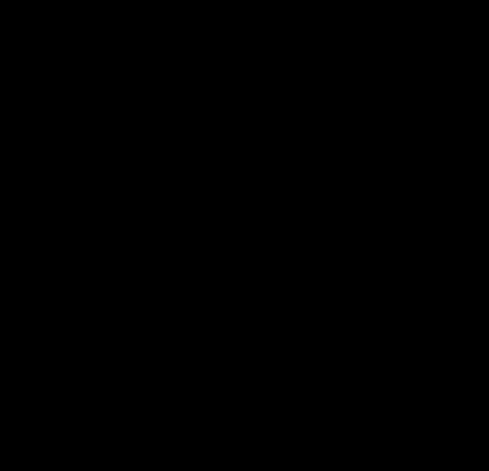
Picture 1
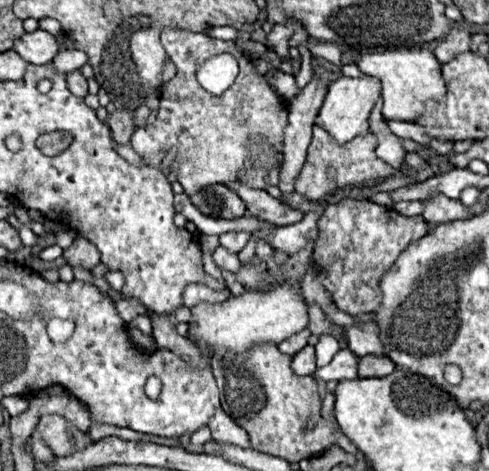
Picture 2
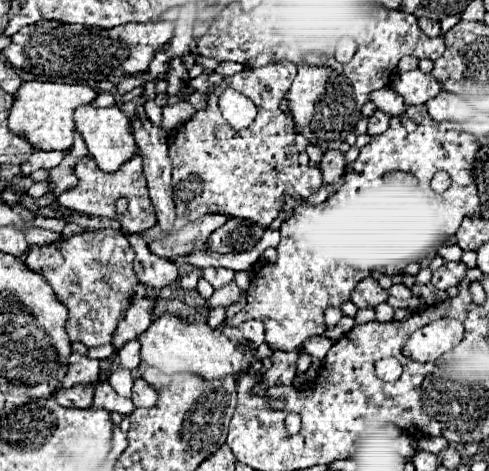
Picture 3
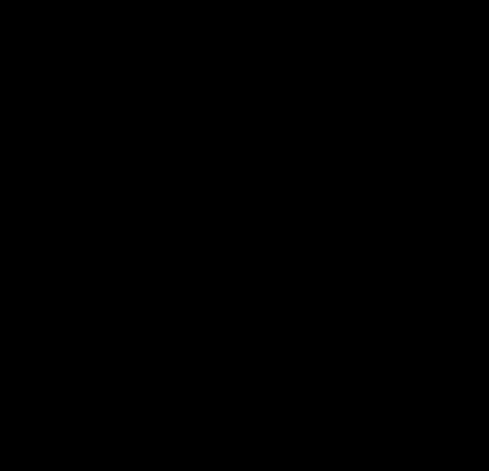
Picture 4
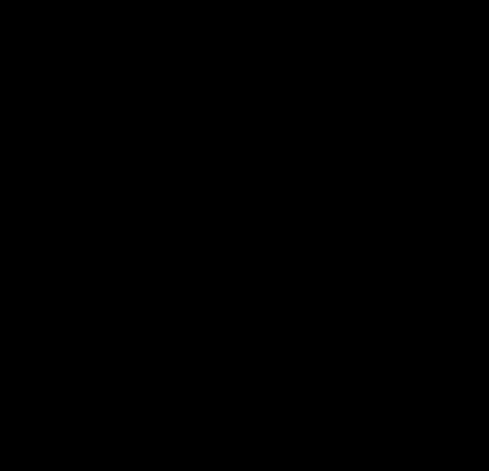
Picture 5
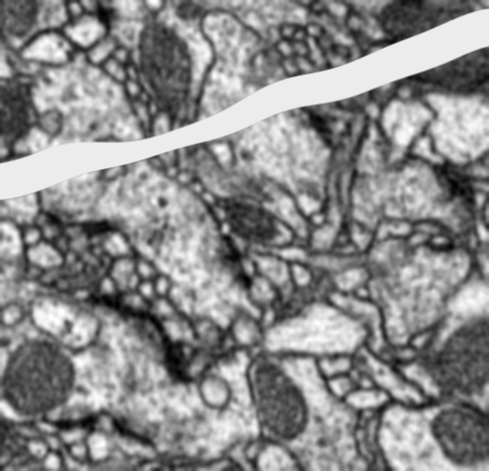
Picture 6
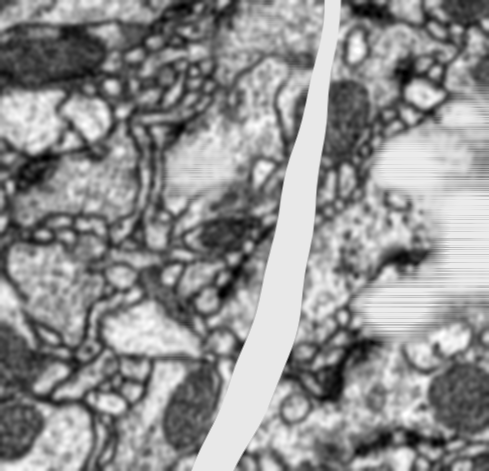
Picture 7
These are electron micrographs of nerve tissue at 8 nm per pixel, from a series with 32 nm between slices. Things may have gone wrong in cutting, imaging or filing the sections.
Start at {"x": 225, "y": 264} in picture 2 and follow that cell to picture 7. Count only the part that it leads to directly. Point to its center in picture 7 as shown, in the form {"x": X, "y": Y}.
{"x": 209, "y": 301}

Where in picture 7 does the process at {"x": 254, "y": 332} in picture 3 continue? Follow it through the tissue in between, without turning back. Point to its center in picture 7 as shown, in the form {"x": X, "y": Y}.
{"x": 222, "y": 342}

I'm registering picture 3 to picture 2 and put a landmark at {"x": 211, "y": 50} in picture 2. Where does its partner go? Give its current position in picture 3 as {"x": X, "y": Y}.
{"x": 245, "y": 85}

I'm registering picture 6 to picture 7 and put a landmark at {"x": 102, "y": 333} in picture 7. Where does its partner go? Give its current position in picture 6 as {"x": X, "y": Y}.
{"x": 368, "y": 334}

